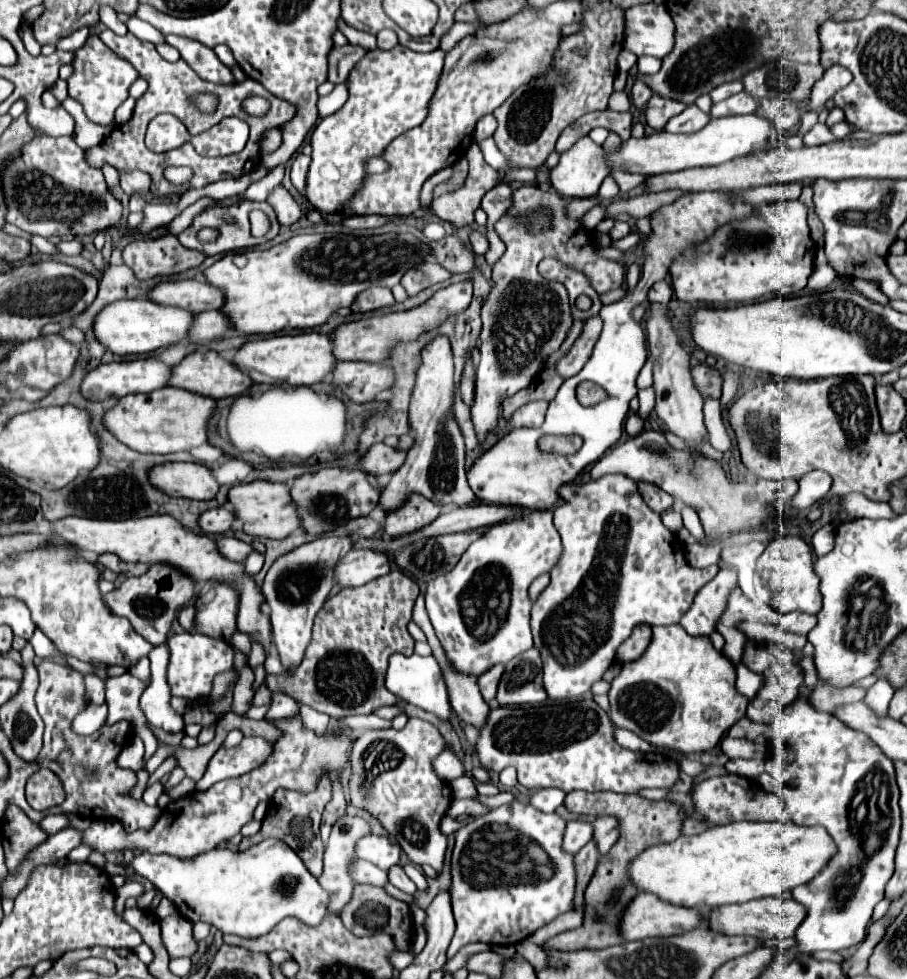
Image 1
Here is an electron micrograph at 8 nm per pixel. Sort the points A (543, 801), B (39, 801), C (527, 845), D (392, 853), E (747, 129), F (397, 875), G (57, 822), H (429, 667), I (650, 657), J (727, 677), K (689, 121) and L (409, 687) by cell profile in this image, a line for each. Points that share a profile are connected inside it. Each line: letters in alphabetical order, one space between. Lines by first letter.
A
B
C
D
E
F
G
H L
I J
K

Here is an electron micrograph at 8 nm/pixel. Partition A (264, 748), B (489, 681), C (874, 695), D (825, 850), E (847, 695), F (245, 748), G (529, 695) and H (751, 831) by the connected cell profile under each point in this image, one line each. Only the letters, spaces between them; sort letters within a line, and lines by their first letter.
A F
B
C
D H
E
G

